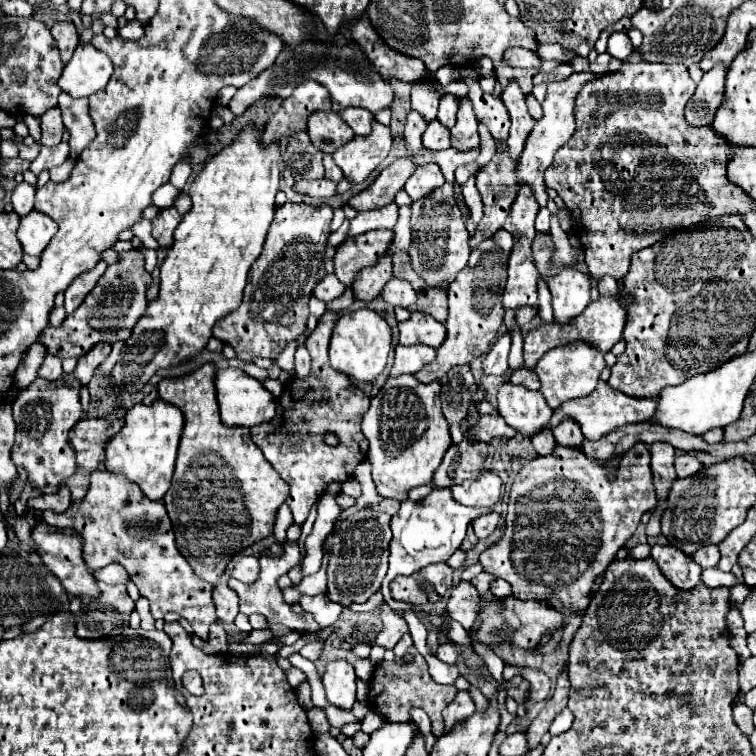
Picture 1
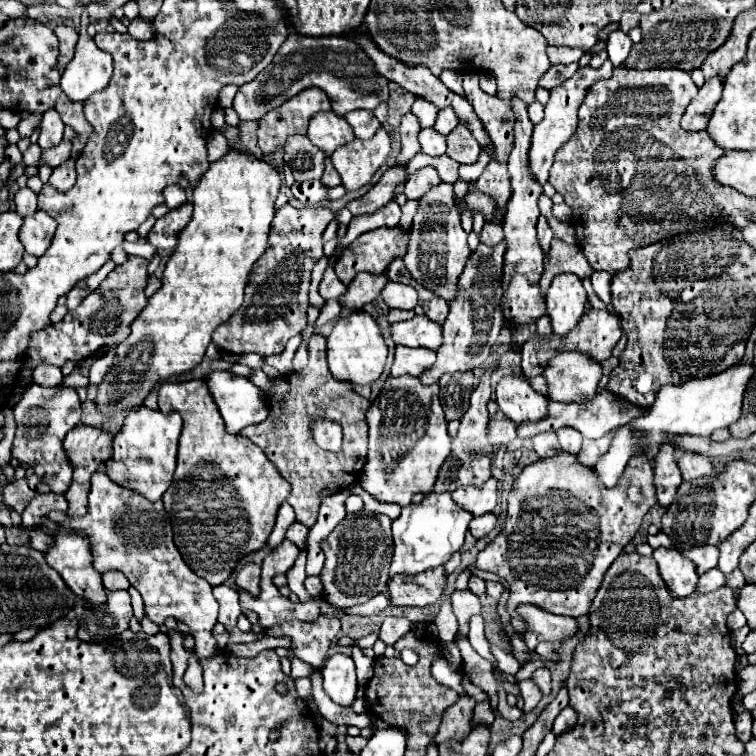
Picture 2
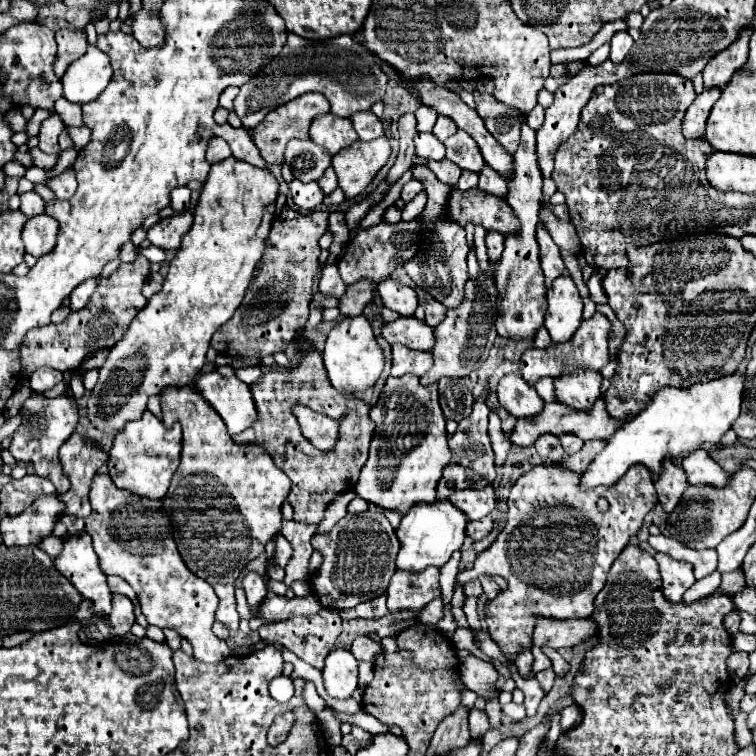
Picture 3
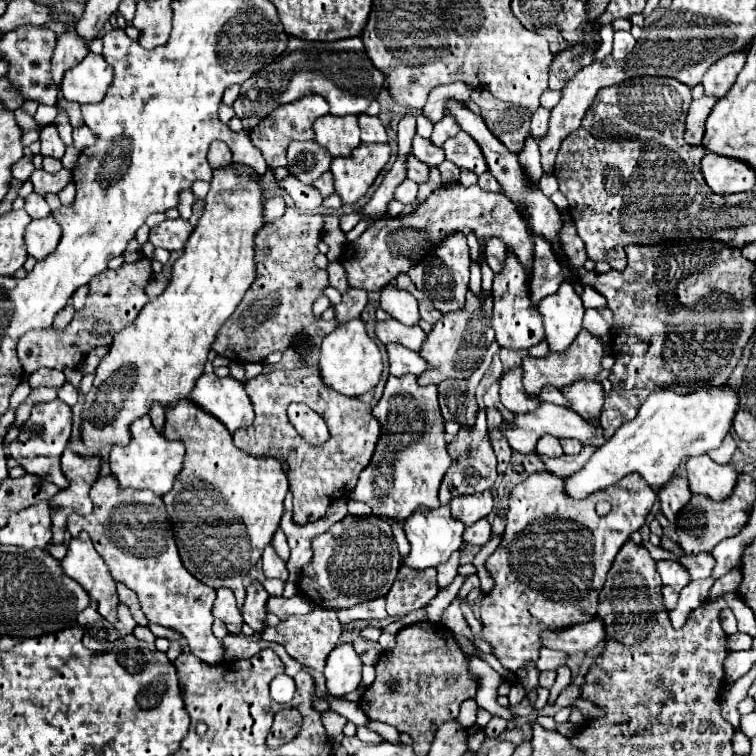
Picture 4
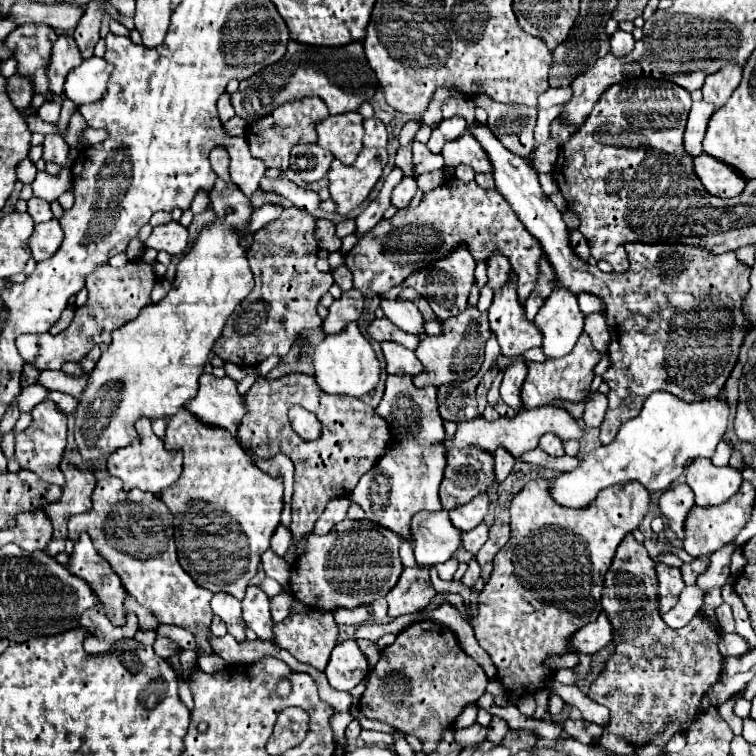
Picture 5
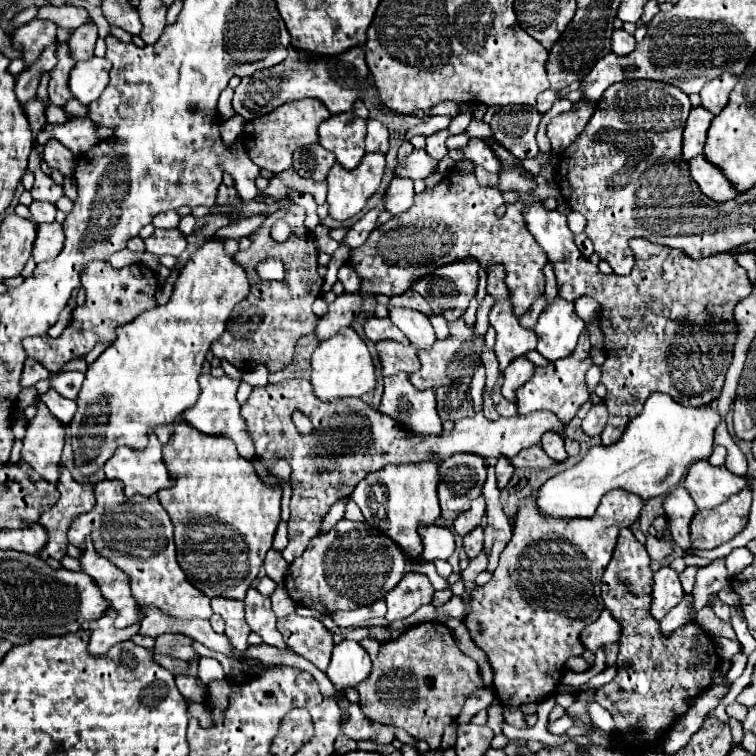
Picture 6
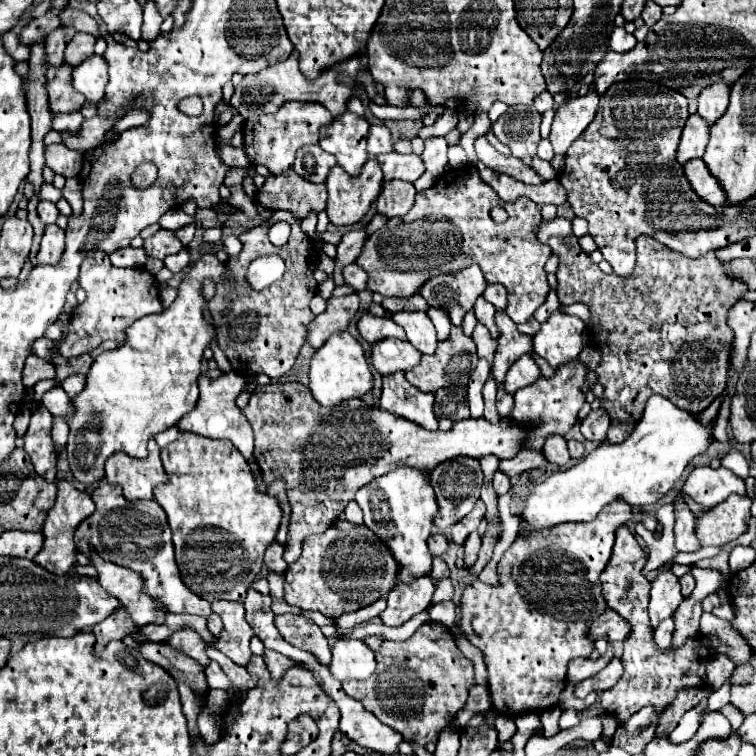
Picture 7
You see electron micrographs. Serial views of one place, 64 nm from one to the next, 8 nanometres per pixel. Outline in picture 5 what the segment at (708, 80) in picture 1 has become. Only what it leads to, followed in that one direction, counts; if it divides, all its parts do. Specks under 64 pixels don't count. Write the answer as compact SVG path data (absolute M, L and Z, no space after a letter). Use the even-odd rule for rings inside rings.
M704 100L692 102L692 110L688 114L688 124L684 132L684 148L688 154L692 156L702 154L702 138L712 112L714 112L714 106L710 102L704 102Z

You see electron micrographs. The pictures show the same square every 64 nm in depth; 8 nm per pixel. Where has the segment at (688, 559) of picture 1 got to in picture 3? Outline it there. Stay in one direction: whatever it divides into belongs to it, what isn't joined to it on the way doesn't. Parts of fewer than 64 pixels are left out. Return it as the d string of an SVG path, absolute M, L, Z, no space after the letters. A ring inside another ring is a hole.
M658 552L654 558L660 564L664 596L670 602L680 602L682 594L696 582L692 566L688 566L688 562L684 562L684 560L674 560L662 552Z

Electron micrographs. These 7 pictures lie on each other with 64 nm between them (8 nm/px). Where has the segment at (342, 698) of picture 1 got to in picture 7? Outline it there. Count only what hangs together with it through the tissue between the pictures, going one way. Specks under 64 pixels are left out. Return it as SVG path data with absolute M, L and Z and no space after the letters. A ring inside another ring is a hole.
M340 638L332 646L332 662L330 672L336 680L364 680L370 678L376 670L374 652L362 642L354 638Z

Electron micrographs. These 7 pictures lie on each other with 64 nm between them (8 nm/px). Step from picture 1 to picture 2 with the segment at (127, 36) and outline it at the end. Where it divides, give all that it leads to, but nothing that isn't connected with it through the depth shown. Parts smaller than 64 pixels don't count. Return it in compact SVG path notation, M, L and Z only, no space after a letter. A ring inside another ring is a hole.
M134 18L134 20L130 22L130 26L128 26L128 32L130 32L130 36L136 38L136 40L148 40L148 38L154 36L152 24L146 22L146 20L142 20L142 18Z

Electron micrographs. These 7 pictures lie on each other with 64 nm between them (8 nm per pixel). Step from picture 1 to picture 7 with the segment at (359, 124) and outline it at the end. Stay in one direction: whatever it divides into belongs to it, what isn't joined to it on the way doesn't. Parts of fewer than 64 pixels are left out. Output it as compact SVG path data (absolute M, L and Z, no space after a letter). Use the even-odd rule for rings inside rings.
M372 124L370 132L368 132L368 156L378 156L378 154L386 154L392 148L392 140L390 140L390 130L382 124Z

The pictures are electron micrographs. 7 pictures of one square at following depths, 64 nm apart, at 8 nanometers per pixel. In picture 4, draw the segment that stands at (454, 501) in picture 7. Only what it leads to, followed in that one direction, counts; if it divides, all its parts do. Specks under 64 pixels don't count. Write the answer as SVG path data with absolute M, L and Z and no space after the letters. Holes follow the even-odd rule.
M478 410L476 422L472 424L472 430L468 430L468 426L460 426L458 434L448 444L448 454L452 458L452 466L448 468L448 472L442 480L442 486L440 486L440 502L442 504L448 504L448 500L458 496L458 494L476 494L476 492L484 492L484 490L494 486L496 476L498 476L496 454L494 454L490 438L488 438L486 412L484 410Z

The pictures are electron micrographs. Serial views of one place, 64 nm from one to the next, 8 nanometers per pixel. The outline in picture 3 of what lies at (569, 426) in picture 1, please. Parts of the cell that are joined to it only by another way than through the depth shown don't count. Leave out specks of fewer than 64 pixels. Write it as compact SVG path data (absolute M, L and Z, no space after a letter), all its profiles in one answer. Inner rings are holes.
M562 434L560 436L560 444L568 454L576 454L582 448L582 440L576 438L574 434Z

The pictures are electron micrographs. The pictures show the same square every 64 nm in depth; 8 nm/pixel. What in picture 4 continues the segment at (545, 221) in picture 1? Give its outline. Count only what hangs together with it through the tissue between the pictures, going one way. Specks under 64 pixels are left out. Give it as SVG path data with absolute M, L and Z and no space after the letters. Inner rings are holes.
M534 236L536 240L536 258L534 258L534 272L532 272L532 300L542 300L548 294L554 294L560 286L564 276L564 266L560 264L552 244L542 238Z

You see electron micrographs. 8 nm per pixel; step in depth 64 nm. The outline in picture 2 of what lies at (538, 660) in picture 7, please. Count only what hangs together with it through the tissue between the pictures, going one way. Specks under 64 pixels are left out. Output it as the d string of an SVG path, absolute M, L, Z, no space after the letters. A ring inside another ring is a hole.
M560 452L552 458L538 460L526 466L508 496L508 518L504 530L478 554L476 568L494 572L500 578L506 578L510 584L508 612L512 616L512 626L520 634L524 632L524 622L516 616L514 608L522 602L536 604L552 614L562 616L584 616L590 610L592 598L602 584L604 572L608 566L622 554L622 548L634 538L640 530L644 514L656 504L656 490L652 480L652 464L644 454L630 458L624 474L620 476L614 488L606 488L598 478L596 470L582 466L574 454Z

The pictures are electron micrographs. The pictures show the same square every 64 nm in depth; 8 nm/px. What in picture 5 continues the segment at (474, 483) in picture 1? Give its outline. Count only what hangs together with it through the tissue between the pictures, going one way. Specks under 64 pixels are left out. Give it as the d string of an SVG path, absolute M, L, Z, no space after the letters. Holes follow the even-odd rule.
M484 492L484 494L478 494L476 498L472 498L472 502L464 504L464 506L456 506L456 510L450 510L450 520L456 528L466 532L484 520L484 516L488 514L488 508L490 508L490 498Z

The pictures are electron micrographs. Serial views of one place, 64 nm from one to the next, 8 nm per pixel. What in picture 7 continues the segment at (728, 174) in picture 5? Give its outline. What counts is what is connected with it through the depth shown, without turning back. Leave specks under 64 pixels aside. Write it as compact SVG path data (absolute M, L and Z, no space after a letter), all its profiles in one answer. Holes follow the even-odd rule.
M694 158L692 162L686 162L684 164L684 174L690 180L692 188L696 190L696 194L700 194L702 200L710 202L712 206L726 204L724 188L712 178L712 172L708 170L708 166L704 166L702 158Z

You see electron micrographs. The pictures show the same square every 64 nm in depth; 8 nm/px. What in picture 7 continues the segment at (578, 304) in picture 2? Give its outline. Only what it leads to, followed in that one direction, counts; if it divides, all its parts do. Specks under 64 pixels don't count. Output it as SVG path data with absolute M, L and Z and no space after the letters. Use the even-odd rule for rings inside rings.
M558 308L534 334L534 352L542 356L552 368L558 368L582 352L584 328L586 326L580 318L564 314Z

